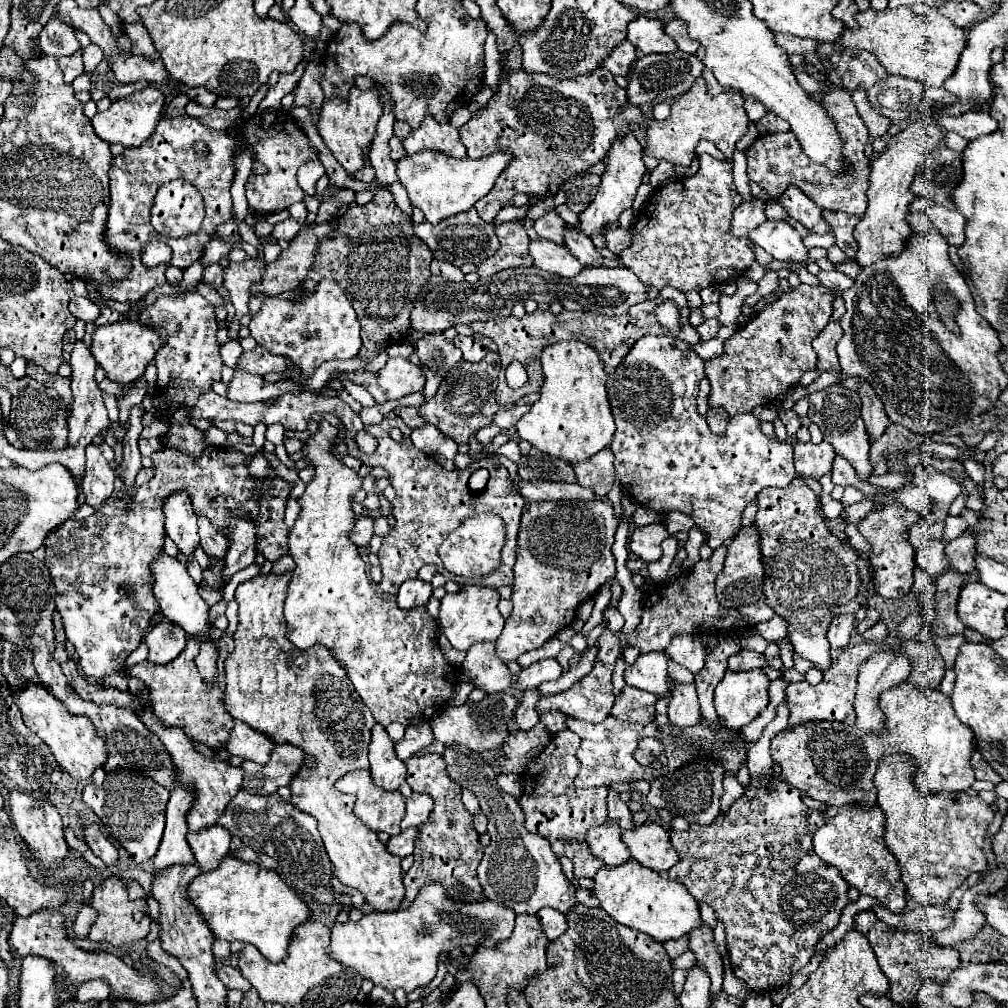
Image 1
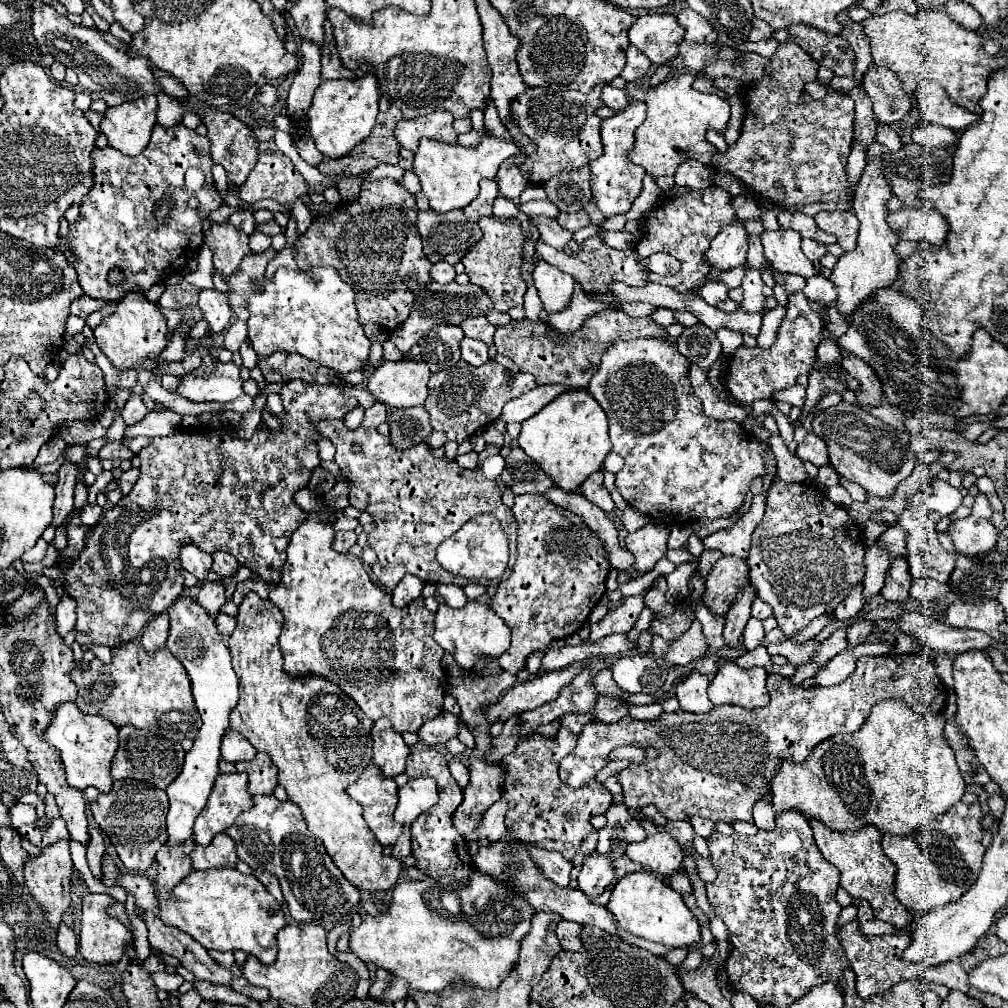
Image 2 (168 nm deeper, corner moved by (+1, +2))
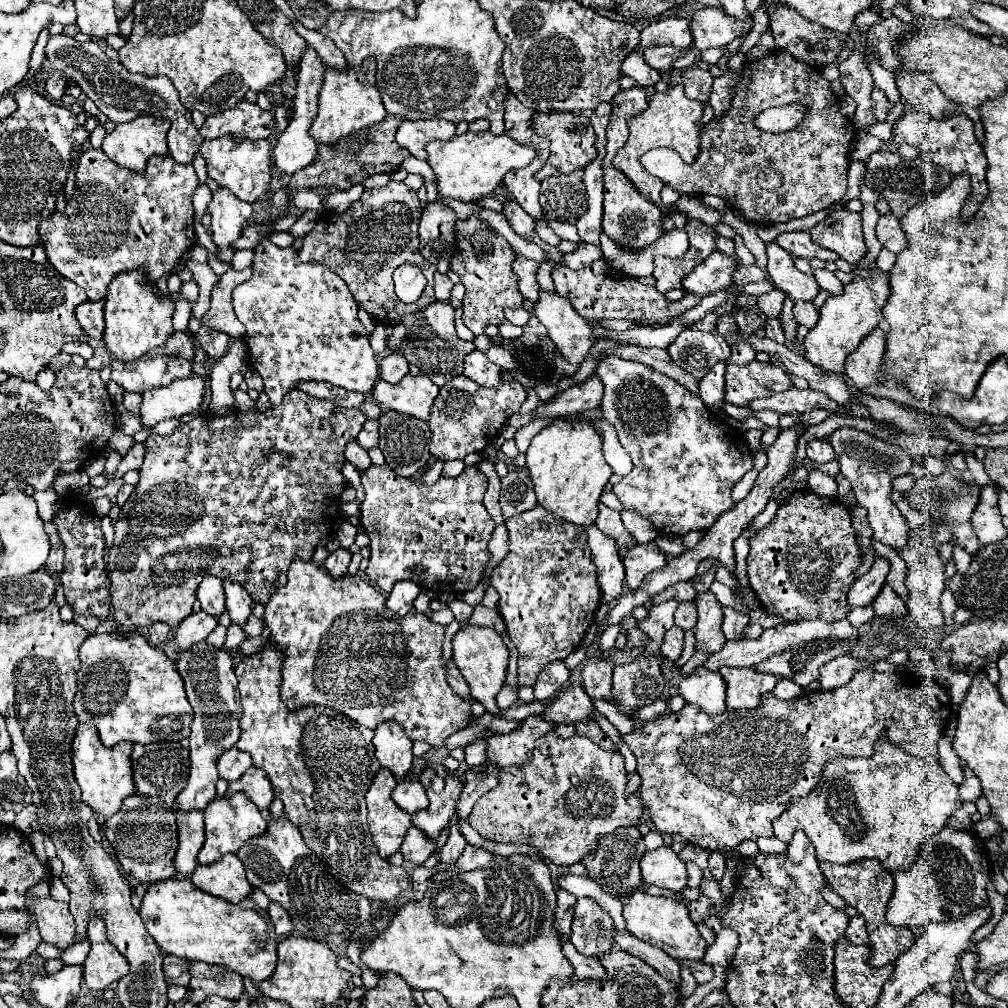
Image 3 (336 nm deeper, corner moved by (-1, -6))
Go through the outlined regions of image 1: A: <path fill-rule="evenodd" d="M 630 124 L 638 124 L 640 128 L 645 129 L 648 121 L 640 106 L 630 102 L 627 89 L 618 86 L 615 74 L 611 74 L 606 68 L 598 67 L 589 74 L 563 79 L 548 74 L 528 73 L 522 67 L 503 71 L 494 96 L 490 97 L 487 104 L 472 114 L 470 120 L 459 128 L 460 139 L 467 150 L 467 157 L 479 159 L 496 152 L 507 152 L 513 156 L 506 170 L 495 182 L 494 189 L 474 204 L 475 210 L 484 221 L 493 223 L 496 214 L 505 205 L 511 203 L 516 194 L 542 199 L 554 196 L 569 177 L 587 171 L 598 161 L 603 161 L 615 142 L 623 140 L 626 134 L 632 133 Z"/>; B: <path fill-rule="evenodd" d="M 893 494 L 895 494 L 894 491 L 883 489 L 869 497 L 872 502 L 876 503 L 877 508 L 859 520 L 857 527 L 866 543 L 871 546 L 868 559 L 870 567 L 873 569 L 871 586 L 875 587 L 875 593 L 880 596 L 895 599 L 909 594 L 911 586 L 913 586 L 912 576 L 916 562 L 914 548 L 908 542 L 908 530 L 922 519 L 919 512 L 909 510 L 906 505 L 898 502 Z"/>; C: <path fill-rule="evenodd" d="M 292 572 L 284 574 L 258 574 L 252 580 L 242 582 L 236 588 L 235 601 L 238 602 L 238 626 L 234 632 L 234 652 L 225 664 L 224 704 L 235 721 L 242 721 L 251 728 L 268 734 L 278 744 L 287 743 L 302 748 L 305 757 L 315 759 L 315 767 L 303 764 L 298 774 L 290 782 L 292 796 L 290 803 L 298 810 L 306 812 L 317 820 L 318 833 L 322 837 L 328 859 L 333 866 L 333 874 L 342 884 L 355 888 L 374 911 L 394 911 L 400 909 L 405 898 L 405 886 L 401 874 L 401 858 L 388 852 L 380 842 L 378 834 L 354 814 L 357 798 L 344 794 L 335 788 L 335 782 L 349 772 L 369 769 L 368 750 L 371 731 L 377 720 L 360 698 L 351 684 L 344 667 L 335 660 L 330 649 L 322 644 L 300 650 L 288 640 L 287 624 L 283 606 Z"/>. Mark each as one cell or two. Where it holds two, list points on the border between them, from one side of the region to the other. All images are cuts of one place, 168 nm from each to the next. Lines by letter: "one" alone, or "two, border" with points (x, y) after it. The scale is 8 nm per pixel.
A: one
B: one
C: one

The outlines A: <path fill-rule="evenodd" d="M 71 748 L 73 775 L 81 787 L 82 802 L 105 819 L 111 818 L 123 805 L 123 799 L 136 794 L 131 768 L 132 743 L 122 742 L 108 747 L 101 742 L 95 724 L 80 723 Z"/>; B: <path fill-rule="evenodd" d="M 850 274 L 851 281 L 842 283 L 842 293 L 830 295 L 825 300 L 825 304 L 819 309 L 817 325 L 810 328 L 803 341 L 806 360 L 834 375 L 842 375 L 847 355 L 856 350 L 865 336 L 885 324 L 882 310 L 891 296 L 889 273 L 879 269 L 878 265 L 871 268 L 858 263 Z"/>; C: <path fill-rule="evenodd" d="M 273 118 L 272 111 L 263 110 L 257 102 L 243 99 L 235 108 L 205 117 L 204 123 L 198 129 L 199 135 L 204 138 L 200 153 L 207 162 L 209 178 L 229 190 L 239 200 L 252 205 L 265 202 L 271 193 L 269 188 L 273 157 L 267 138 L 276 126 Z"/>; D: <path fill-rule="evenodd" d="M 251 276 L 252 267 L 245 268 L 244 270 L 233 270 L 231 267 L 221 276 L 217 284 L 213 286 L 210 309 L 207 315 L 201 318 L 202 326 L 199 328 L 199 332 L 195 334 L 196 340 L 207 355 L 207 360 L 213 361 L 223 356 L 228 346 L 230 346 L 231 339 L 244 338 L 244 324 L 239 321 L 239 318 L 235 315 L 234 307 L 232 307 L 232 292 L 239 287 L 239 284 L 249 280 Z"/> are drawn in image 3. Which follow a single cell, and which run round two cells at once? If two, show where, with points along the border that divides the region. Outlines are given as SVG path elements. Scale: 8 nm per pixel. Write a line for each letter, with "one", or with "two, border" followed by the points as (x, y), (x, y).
A: one
B: one
C: two, border (266, 139), (238, 140), (231, 134), (226, 134), (204, 140)
D: two, border (202, 325), (222, 330), (231, 338)

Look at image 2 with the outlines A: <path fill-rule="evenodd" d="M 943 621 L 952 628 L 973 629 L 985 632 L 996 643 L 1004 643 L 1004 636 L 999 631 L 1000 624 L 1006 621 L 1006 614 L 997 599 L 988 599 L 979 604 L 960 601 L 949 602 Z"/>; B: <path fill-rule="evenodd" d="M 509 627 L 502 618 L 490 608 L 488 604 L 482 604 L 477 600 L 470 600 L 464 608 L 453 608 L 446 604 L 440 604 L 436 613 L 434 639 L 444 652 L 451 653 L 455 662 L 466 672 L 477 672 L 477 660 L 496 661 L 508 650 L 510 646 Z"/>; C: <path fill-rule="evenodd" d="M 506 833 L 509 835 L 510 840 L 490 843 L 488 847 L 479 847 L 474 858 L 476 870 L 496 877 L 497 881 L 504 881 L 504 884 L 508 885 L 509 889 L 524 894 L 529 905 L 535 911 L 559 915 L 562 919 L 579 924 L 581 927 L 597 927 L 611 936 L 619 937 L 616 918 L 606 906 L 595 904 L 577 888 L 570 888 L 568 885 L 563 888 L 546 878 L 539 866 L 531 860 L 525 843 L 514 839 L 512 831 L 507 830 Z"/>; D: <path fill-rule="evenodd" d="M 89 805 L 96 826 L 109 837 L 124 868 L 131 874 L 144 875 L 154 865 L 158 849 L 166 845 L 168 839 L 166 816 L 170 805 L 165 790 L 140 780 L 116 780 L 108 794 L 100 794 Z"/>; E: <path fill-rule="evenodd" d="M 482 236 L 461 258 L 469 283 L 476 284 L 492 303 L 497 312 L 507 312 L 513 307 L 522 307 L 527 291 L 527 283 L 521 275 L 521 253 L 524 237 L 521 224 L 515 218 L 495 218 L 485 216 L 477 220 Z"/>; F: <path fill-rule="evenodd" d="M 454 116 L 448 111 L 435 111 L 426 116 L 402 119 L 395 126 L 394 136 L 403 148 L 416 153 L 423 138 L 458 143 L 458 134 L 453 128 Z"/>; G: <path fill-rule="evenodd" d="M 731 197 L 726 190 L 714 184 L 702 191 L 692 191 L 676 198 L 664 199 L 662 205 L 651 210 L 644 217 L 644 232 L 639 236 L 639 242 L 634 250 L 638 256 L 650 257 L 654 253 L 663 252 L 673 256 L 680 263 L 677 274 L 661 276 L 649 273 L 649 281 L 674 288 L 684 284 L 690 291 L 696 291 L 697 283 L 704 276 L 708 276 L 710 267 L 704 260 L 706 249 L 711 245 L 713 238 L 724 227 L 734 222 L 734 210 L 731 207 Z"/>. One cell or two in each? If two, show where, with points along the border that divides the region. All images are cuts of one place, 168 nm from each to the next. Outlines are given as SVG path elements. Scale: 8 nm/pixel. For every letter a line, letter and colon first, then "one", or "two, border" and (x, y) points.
A: one
B: one
C: one
D: one
E: one
F: one
G: one

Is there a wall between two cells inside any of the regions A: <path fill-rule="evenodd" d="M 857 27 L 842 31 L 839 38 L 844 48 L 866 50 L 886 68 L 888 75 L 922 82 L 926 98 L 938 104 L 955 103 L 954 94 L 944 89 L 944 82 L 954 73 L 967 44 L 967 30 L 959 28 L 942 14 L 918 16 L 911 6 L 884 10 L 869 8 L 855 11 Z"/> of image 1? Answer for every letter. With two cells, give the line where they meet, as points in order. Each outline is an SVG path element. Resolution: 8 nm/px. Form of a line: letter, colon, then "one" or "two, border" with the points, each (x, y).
A: one

